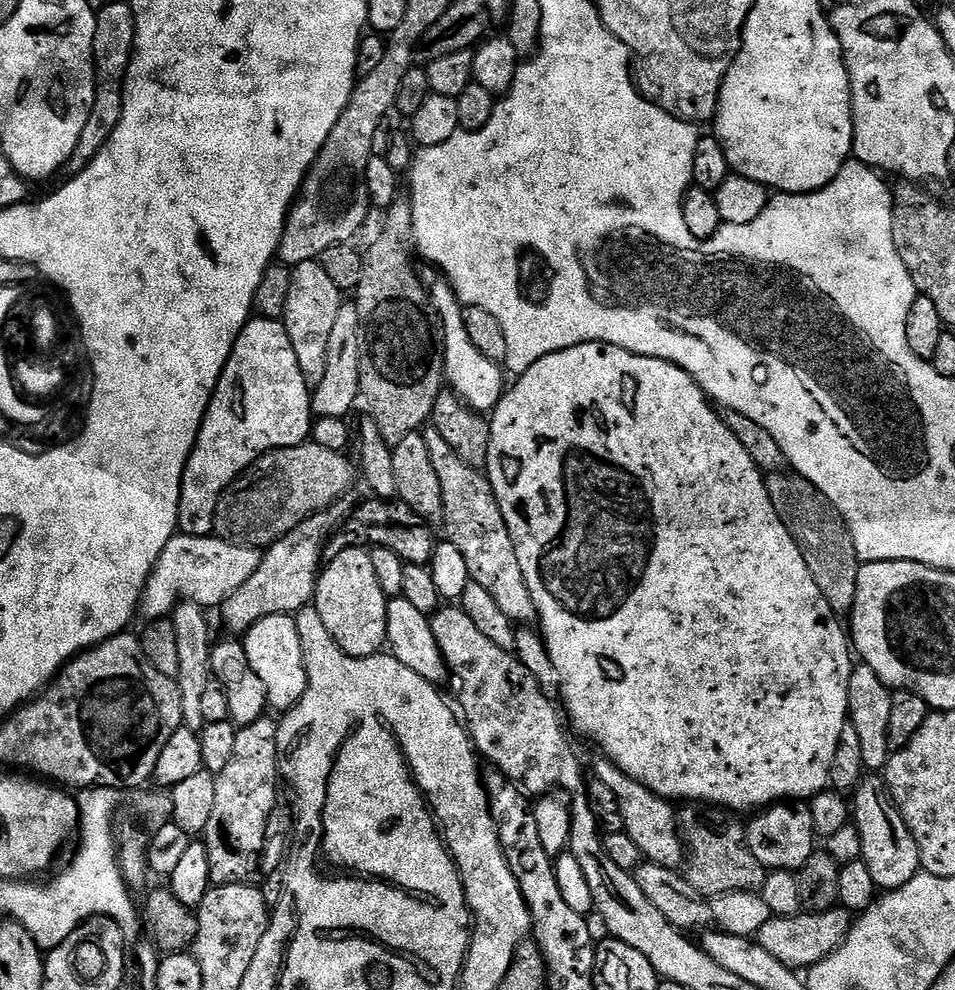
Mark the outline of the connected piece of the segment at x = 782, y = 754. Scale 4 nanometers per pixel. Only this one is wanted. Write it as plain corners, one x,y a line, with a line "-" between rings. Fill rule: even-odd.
579,344
566,350
558,350
554,354
546,354
546,358
534,362
534,366
530,366
530,370
522,373
515,383
513,388
511,385
505,391
490,413
490,454
486,475
498,498
498,506
502,506
502,518
506,518
506,526
510,530
510,538
518,554
518,566
522,566
524,581
536,607
538,628
542,633
544,645
548,647
550,662
554,664
558,677
558,696
559,699
564,699
564,708
568,711
568,720
572,723
573,730
582,739
597,744
604,751
601,752
603,759
618,766
618,770
634,778
634,782
648,788
655,796
660,796
669,802
684,800
680,802
715,806
732,814
740,814
736,812
752,814
777,802
807,802
819,792
825,791
829,787
830,762
833,761
837,740
845,724
849,723
848,673
853,667
854,660
850,655
846,628
845,625
844,628
840,625
843,624
841,617
837,616
834,610
830,610
830,602
822,598
822,590
818,590
818,582
814,582
814,577
810,574
810,566
806,566
806,558
802,558
802,550
798,550
794,538
788,535
782,518
778,518
774,510
774,502
770,502
765,473
760,471
754,458
748,454
746,446
742,446
742,442
734,438
730,426
726,426
723,415
713,407
708,395
701,390
698,382
694,382
690,374
686,374
686,370
682,370
676,364
666,362
662,358
639,356
609,344

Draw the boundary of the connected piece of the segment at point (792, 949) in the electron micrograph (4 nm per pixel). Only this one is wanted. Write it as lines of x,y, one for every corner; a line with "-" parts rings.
839,906
828,912
801,911
798,916
773,916
766,922
766,926
762,926
762,930
756,932
754,939
762,946
762,950
766,950
766,954
782,962
782,966
793,970
807,970
834,954
838,946
842,946
853,923
853,913

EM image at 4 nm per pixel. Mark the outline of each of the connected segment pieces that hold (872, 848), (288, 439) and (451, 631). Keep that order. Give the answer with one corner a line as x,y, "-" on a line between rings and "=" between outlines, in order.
857,783
850,800
850,816
862,838
864,865
874,877
877,889
901,888
906,886
906,882
910,882
910,878
914,878
917,872
921,871
918,846
910,830
904,824
903,818
886,795
885,789
879,783
878,785
864,783
=
249,319
248,325
238,334
234,350
218,378
218,386
196,435
196,444
184,467
178,506
179,531
186,536
213,535
214,514
226,489
260,456
276,448
305,443
311,437
313,423
312,394
306,386
306,378
302,378
302,370
298,370
298,358
294,355
294,346
290,346
290,334
286,334
284,321
=
459,606
441,607
430,623
438,650
448,665
455,703
473,749
529,797
543,797
556,790
552,788
563,780
566,787
574,787
572,763
576,756
564,741
560,720
552,709
553,701
536,687
536,681
524,671
515,655
494,646

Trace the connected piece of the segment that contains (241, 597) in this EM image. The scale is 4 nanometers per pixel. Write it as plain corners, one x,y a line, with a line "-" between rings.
341,498
327,508
325,512
315,512
310,518
306,518
306,522
294,526
294,530
290,530
290,534
286,534
269,548
263,549
258,562
258,570
254,570
254,578
249,578
244,585
238,586
238,590
234,590
234,594
230,594
230,598
226,598
226,602
221,604
218,609
219,615
224,615
225,626
232,631
229,633
245,634
260,619
269,618
270,615
295,614
313,603
316,594
316,577
322,571
320,552
322,556
322,549
326,542
332,539
337,529
351,516
354,504
353,501
350,501
351,499

